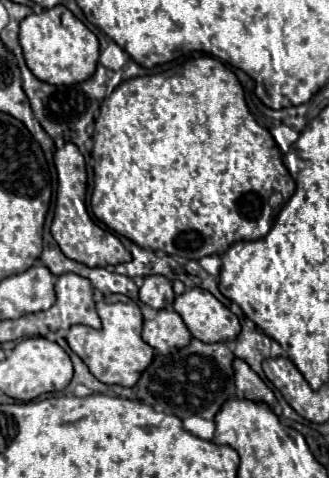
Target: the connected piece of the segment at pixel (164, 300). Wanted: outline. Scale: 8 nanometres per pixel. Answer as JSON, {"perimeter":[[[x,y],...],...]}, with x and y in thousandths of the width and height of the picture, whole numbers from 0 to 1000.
{"perimeter":[[[453,573],[435,582],[435,598],[422,603],[422,628],[471,649],[514,644],[532,628],[532,611],[520,603],[520,590],[502,577]]]}

